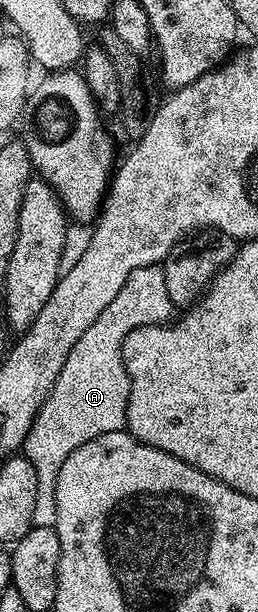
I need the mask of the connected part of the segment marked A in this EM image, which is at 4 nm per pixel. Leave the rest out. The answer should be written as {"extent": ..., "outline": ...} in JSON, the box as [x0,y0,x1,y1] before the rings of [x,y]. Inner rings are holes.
{"extent":[22,267,174,528],"outline":[[[163,267],[136,268],[126,286],[118,290],[114,302],[94,318],[94,326],[74,342],[62,374],[54,382],[54,390],[38,410],[32,428],[26,434],[22,455],[38,474],[38,498],[34,498],[34,528],[55,528],[58,522],[56,483],[62,462],[78,446],[107,432],[119,432],[126,425],[126,406],[130,398],[130,378],[122,362],[122,342],[136,328],[163,324],[174,316],[170,294],[166,294],[166,274]],[[173,312],[173,313],[172,313]]]}

